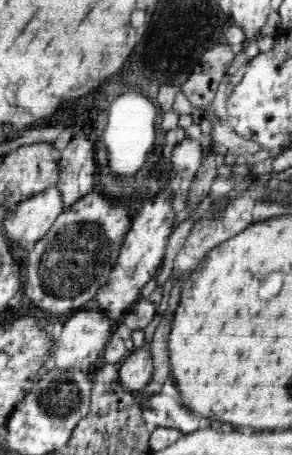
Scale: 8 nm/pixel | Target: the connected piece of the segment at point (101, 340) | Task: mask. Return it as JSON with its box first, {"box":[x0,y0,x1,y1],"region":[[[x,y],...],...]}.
{"box":[50,310,115,372],"region":[[[93,310],[75,311],[73,316],[63,323],[62,331],[55,341],[55,349],[52,353],[50,368],[60,370],[60,372],[70,372],[78,370],[85,372],[98,366],[106,344],[115,330],[115,324],[106,314]]]}

